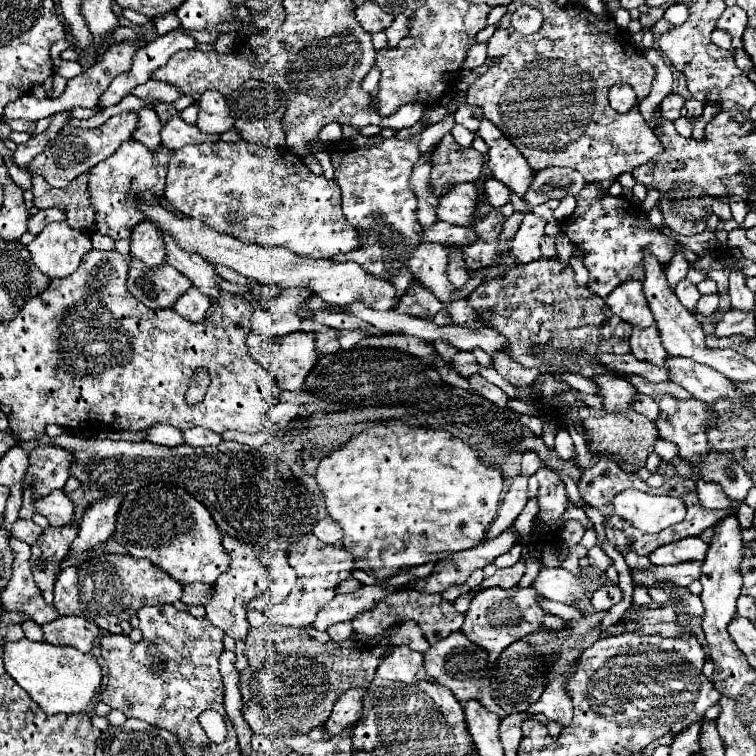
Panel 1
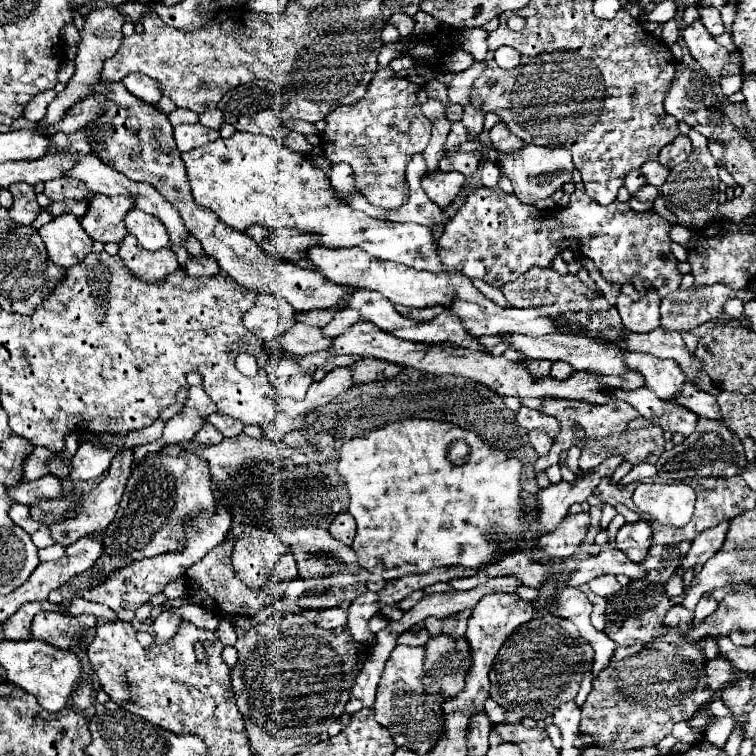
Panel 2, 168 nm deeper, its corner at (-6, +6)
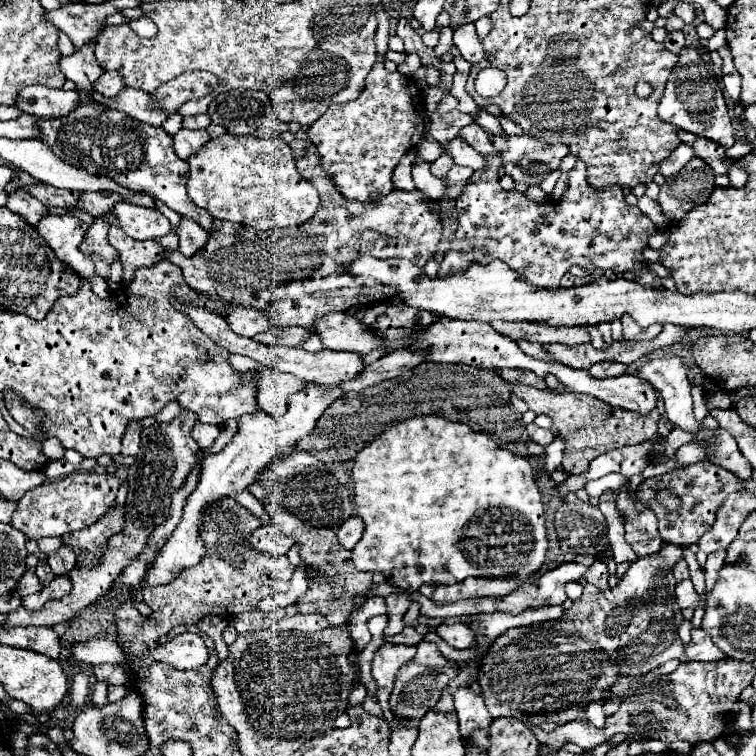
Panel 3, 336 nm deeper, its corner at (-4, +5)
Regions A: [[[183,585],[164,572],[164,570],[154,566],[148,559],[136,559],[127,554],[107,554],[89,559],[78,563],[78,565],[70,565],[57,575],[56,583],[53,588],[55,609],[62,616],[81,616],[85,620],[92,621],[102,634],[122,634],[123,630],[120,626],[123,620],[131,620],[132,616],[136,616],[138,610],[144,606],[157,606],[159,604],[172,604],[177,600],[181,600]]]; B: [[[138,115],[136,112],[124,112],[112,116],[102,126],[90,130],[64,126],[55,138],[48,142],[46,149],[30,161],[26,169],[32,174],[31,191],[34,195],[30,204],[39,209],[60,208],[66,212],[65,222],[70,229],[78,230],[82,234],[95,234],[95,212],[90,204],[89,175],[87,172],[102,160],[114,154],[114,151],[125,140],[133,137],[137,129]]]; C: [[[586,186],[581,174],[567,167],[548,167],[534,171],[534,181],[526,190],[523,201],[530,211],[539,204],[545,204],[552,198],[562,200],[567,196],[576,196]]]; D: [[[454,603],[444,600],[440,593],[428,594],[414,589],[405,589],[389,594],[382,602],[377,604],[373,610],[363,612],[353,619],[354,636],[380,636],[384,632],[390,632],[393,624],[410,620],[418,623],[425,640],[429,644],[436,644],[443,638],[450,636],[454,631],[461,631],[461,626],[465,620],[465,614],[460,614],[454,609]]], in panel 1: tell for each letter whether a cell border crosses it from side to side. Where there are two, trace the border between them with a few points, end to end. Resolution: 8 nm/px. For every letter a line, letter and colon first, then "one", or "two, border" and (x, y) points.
A: one
B: two, border (86, 173), (79, 174), (64, 187), (50, 186), (39, 175), (33, 175)
C: one
D: one

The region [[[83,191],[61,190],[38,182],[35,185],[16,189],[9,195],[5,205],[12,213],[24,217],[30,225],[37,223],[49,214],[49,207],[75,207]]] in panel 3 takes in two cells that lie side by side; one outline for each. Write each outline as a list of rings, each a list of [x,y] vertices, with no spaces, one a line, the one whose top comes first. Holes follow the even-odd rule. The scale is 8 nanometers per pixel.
[[[38,182],[35,185],[22,187],[32,197],[41,201],[47,208],[49,207],[75,207],[83,195],[83,191],[61,190],[51,185]]]
[[[22,188],[16,189],[7,200],[5,207],[10,209],[12,213],[24,217],[30,225],[36,226],[40,220],[49,214],[48,208],[41,201],[32,197]]]

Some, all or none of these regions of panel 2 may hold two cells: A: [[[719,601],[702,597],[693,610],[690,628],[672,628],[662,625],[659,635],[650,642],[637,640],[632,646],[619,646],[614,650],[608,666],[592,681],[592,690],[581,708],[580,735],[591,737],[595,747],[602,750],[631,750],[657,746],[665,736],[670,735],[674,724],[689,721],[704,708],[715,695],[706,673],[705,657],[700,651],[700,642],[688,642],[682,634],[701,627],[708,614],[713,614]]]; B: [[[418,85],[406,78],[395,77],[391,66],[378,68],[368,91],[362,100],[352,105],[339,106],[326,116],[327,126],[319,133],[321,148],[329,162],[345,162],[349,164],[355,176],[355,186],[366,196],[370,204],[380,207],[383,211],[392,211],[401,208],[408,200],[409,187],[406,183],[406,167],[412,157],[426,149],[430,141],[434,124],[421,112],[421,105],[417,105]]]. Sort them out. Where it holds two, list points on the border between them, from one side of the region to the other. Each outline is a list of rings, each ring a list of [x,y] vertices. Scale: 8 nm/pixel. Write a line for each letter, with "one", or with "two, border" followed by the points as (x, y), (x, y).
A: one
B: one

